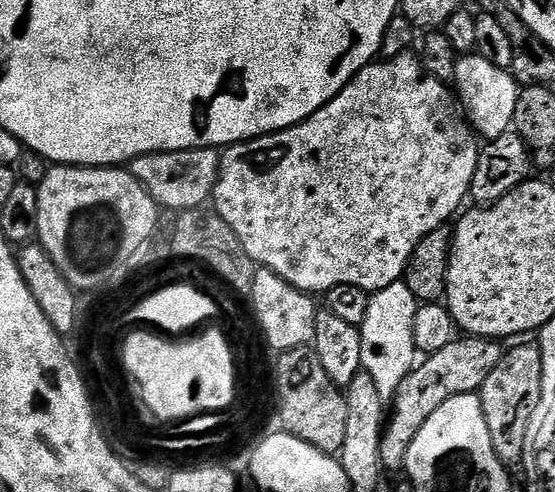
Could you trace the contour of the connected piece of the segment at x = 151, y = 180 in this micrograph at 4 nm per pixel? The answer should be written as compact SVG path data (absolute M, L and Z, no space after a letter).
M199 148L144 154L128 163L127 169L158 207L165 209L166 206L172 212L184 212L204 207L212 199L220 167L221 154L216 149Z

